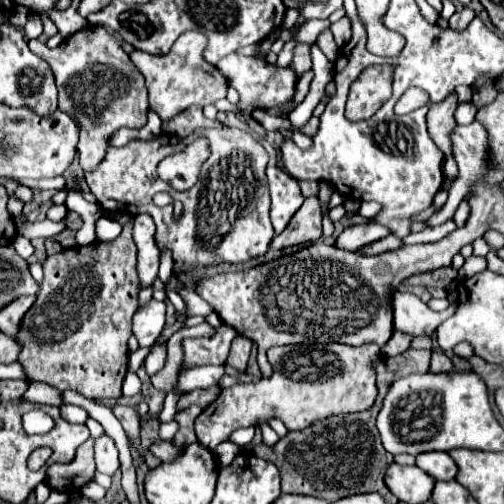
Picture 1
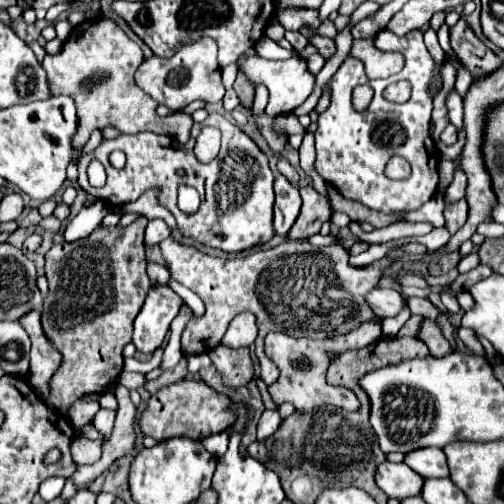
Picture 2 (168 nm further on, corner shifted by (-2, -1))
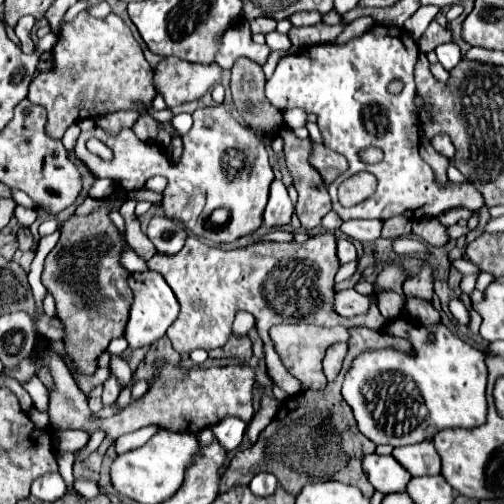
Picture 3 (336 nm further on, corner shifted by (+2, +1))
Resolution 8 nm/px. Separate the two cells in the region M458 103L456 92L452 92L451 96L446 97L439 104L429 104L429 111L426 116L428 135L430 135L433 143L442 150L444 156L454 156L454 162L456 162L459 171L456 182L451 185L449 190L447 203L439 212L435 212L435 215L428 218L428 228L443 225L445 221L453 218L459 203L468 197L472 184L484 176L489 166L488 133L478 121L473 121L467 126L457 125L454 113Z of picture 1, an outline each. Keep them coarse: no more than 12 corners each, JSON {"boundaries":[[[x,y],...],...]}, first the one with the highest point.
{"boundaries":[[[456,92],[439,104],[429,104],[428,135],[452,156],[450,134],[457,126]],[[480,122],[457,125],[450,139],[459,174],[428,228],[453,218],[489,166]]]}

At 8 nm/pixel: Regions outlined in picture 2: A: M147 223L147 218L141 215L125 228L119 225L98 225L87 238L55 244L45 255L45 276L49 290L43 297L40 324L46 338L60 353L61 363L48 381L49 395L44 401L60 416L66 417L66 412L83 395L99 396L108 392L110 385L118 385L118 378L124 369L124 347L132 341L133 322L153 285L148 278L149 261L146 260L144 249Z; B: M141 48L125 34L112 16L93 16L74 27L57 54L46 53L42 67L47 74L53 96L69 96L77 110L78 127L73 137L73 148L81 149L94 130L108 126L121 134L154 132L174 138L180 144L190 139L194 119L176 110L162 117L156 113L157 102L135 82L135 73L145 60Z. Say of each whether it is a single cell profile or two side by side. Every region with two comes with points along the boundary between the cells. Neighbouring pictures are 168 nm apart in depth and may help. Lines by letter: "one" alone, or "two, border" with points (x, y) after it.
A: one
B: one

